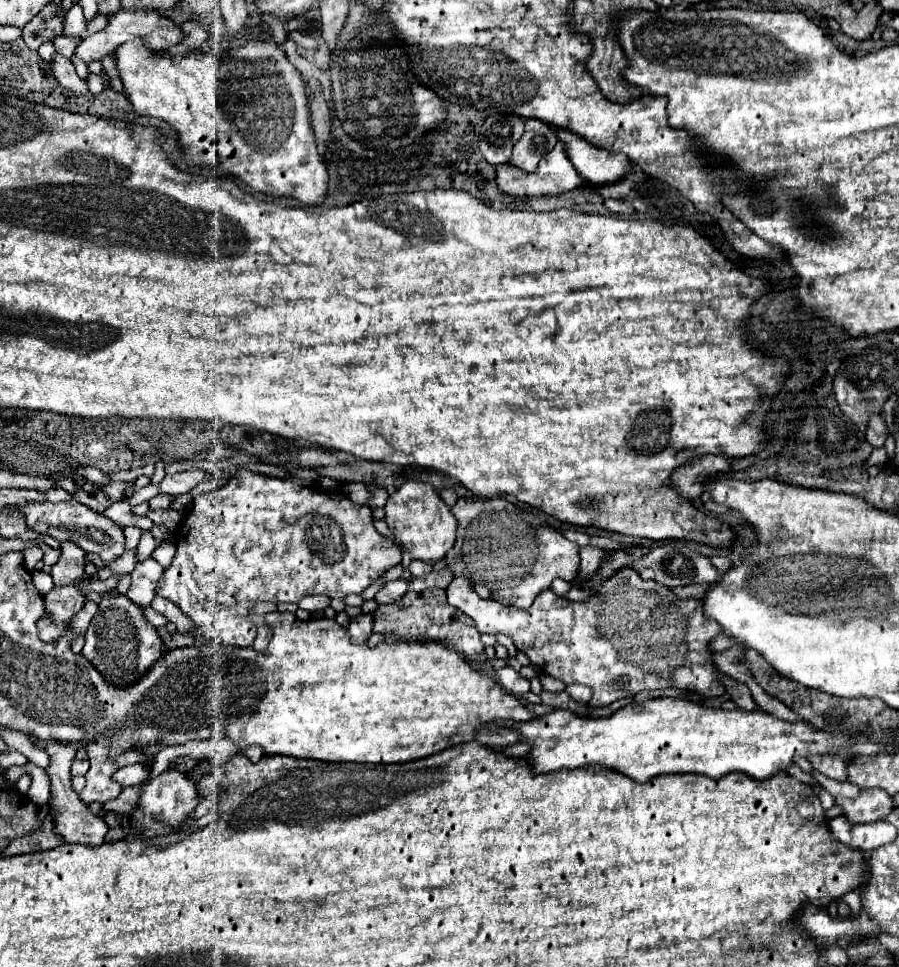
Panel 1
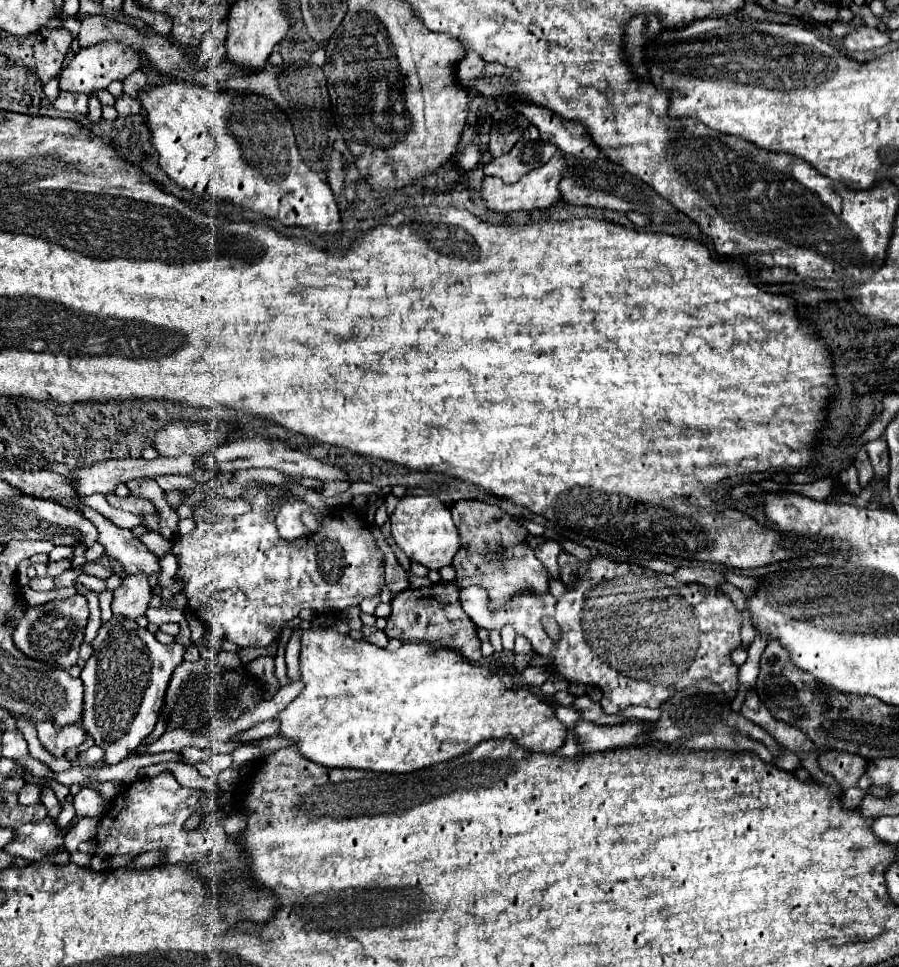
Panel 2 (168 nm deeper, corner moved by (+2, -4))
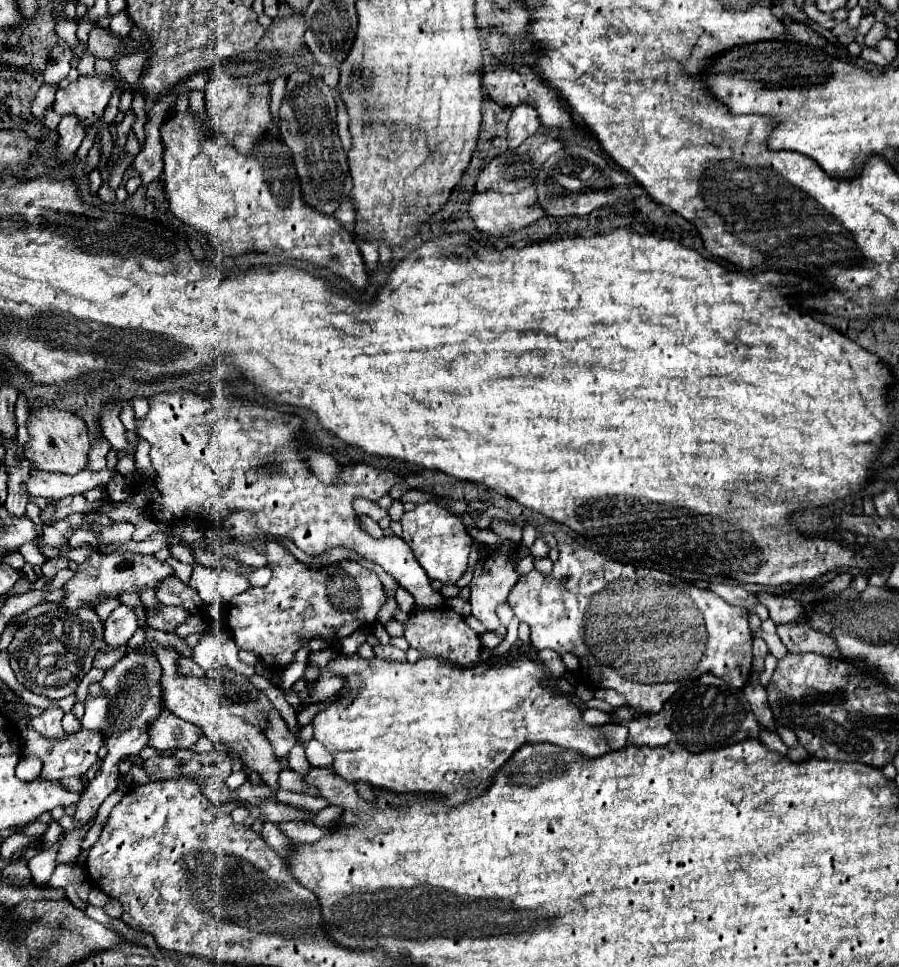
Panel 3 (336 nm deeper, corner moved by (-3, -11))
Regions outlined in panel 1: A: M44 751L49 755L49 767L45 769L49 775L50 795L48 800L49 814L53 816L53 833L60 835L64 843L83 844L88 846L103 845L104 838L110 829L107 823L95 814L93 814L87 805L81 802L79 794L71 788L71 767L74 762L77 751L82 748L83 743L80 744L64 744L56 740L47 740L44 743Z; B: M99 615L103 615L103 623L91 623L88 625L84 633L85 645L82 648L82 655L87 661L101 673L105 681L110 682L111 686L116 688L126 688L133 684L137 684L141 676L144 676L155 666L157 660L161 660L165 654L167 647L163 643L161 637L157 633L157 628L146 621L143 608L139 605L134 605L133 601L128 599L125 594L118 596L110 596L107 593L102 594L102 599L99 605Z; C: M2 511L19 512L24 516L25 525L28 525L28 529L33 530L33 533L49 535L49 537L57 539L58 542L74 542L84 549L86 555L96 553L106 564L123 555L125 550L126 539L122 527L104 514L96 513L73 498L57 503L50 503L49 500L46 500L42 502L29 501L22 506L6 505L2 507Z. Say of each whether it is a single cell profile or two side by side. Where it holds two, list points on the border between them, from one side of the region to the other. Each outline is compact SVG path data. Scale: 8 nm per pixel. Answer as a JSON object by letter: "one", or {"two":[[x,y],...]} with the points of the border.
{"A":"one","B":"one","C":"one"}

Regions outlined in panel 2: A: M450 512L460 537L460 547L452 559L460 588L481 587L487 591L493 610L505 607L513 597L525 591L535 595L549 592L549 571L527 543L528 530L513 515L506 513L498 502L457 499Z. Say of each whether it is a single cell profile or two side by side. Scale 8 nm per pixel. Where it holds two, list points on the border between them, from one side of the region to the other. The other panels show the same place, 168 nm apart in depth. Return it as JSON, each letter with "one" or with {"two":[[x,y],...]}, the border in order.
{"A":"one"}

